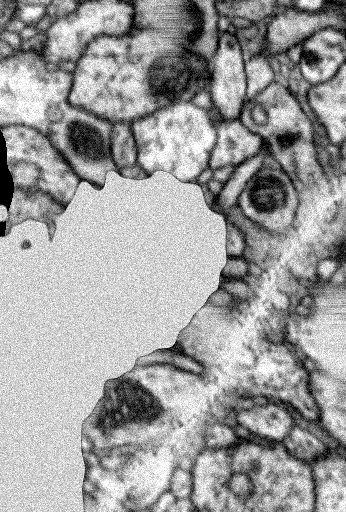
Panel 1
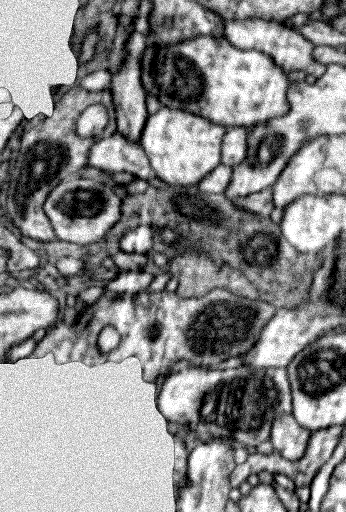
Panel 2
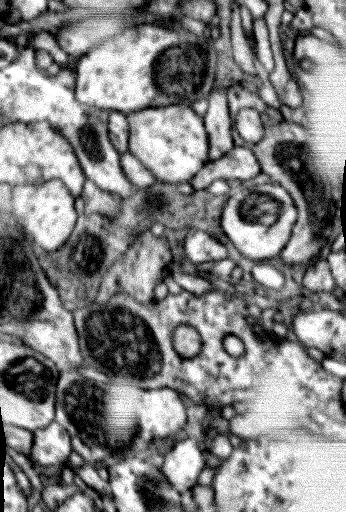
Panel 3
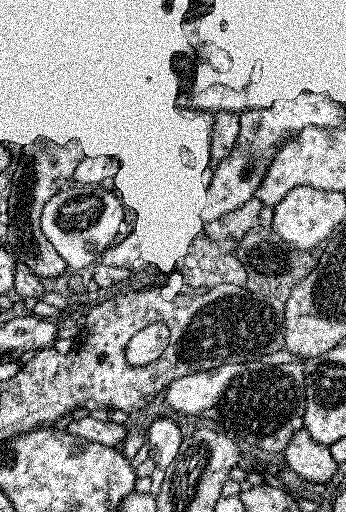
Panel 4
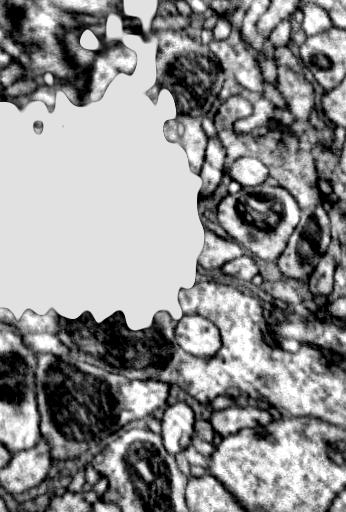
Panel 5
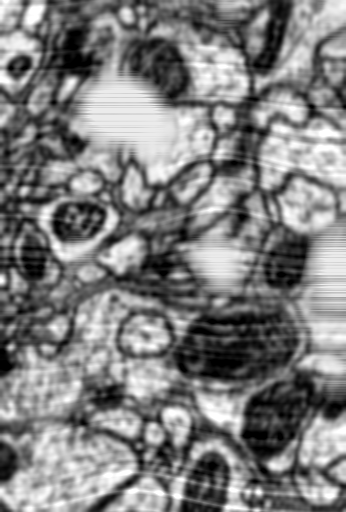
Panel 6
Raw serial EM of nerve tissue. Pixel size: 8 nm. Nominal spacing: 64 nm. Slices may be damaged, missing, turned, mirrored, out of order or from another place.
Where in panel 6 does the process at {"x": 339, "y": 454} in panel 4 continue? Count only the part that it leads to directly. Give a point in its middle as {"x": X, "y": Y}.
{"x": 342, "y": 472}

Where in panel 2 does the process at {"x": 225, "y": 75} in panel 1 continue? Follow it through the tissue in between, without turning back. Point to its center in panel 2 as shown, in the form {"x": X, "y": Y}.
{"x": 129, "y": 92}

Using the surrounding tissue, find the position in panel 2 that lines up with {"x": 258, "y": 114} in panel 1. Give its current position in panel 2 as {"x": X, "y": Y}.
{"x": 93, "y": 117}

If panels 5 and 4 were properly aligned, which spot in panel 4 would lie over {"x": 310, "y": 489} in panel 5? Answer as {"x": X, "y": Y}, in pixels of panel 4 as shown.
{"x": 31, "y": 495}

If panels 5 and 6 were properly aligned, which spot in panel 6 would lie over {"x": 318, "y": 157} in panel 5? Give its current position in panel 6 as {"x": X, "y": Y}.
{"x": 24, "y": 165}

